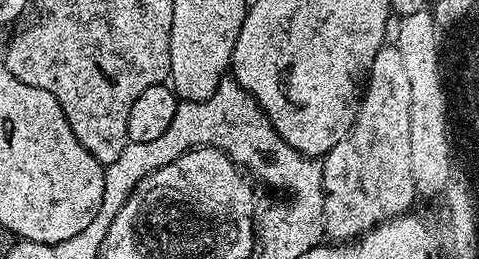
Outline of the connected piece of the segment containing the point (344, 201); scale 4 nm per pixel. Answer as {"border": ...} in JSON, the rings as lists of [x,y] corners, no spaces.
{"border":[[[386,44],[369,69],[356,124],[321,162],[325,234],[333,237],[330,239],[338,243],[356,240],[380,222],[414,209],[413,197],[418,197],[419,187],[413,172],[412,127],[407,67],[396,45]]]}

